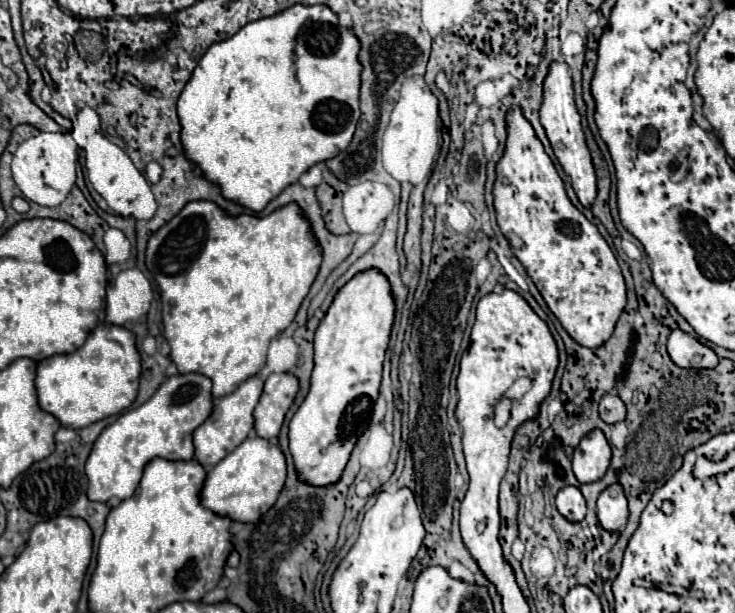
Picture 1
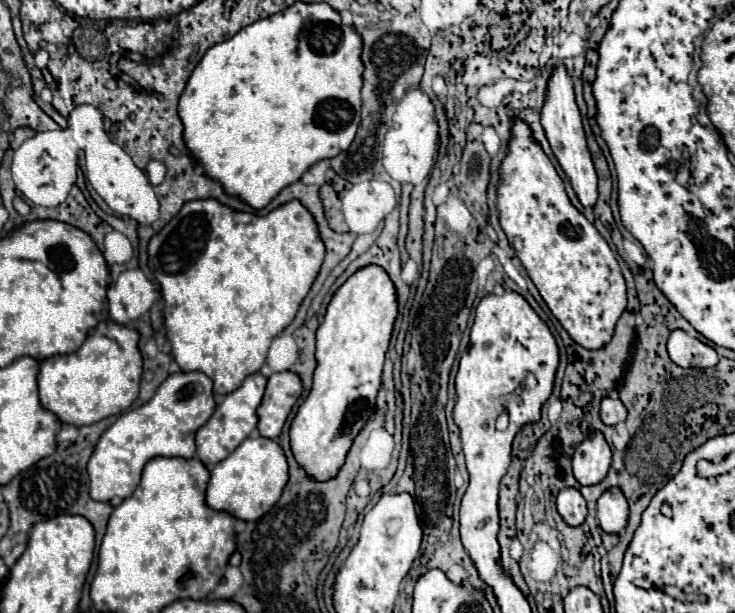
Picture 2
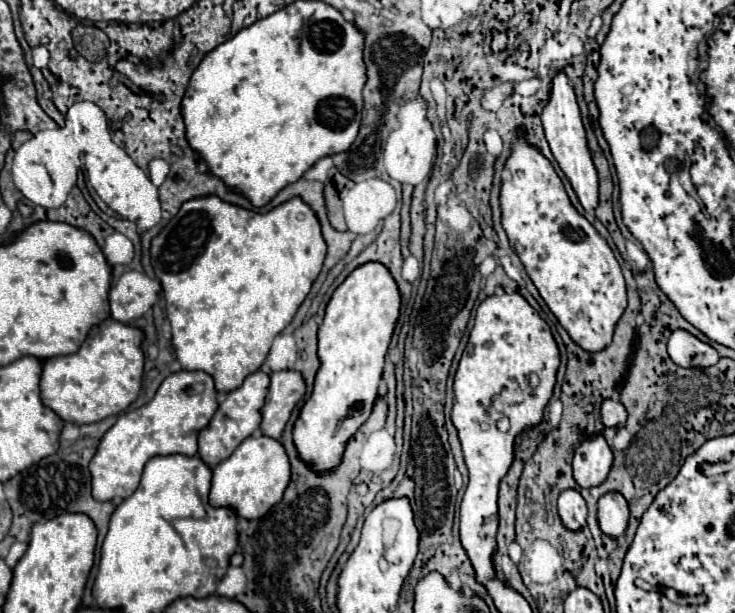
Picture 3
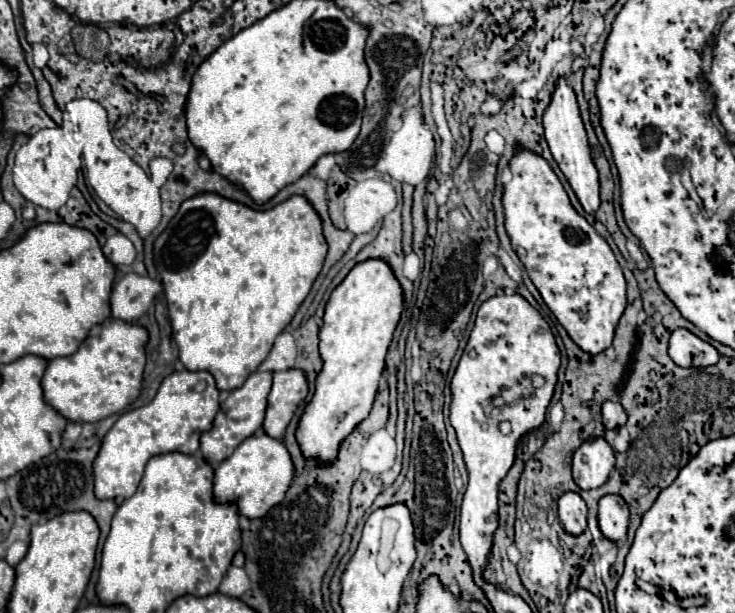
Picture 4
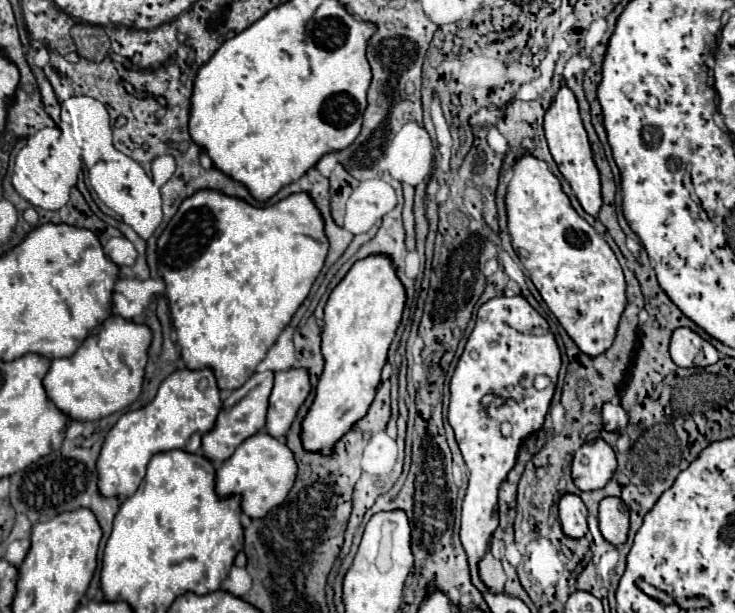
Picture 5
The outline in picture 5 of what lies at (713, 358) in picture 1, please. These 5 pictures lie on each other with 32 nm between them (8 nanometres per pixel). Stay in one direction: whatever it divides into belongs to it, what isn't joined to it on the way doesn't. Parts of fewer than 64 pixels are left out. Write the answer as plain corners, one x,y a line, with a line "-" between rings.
676,328
670,340
670,356
680,368
710,366
718,362
718,350
690,328

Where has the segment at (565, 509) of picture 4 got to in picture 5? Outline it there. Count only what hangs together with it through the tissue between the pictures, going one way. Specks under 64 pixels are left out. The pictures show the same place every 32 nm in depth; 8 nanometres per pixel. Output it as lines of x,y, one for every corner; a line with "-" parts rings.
574,494
562,496
562,500
560,500
560,524
562,524
562,530
568,538
578,540
588,532
586,518
588,518
588,510
578,496
574,496

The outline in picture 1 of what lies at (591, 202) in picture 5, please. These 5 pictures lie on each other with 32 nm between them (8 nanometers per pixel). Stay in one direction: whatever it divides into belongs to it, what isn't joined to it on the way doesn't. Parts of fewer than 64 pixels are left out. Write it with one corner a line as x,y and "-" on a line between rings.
554,62
550,66
546,80
544,80
544,102
540,108
540,122
542,122
546,136
552,144
554,156
558,158
560,166
564,168
564,172
572,180
572,188
574,188
578,200
582,202
584,208
590,208
596,200
596,174
594,174
594,166
592,166
592,158
590,158
586,140
584,140
580,114
578,114
578,108
574,104
572,76
570,76
570,70
564,62

